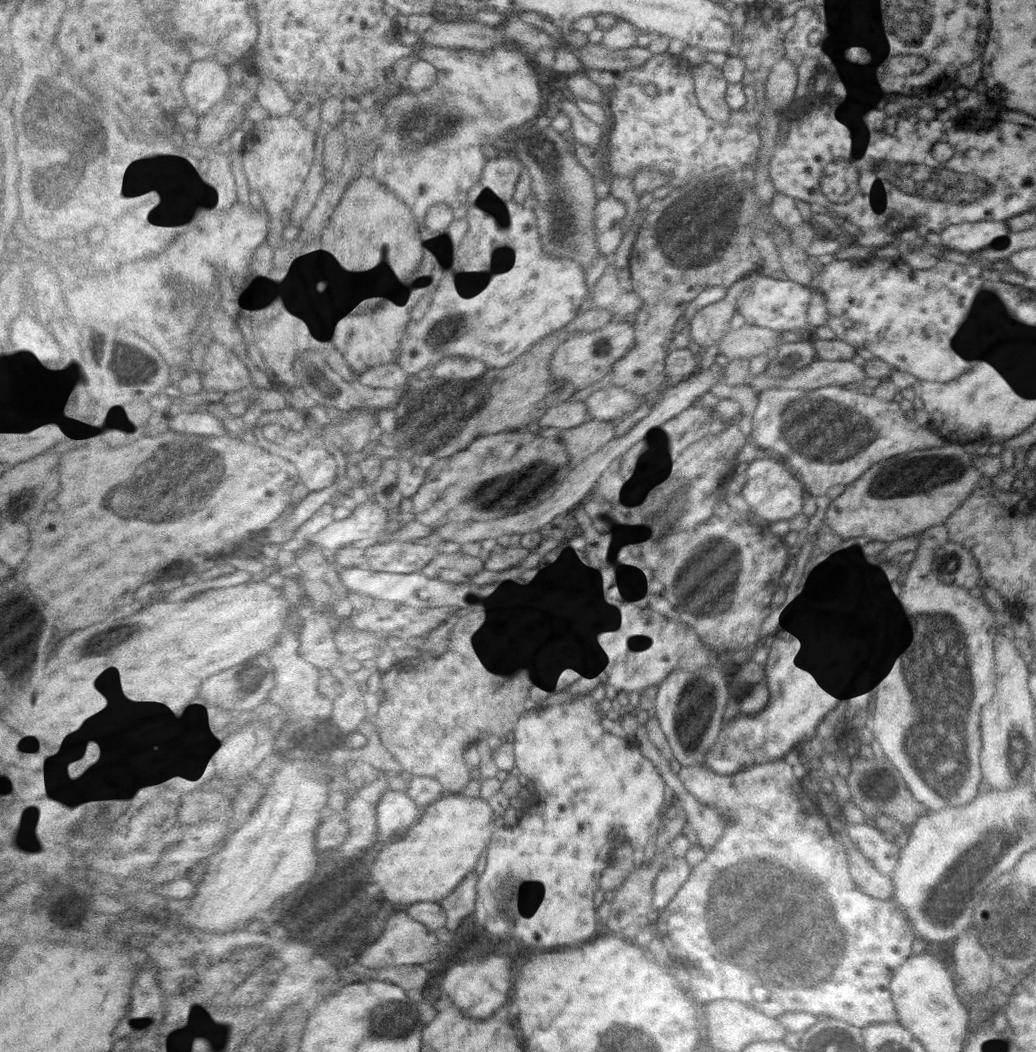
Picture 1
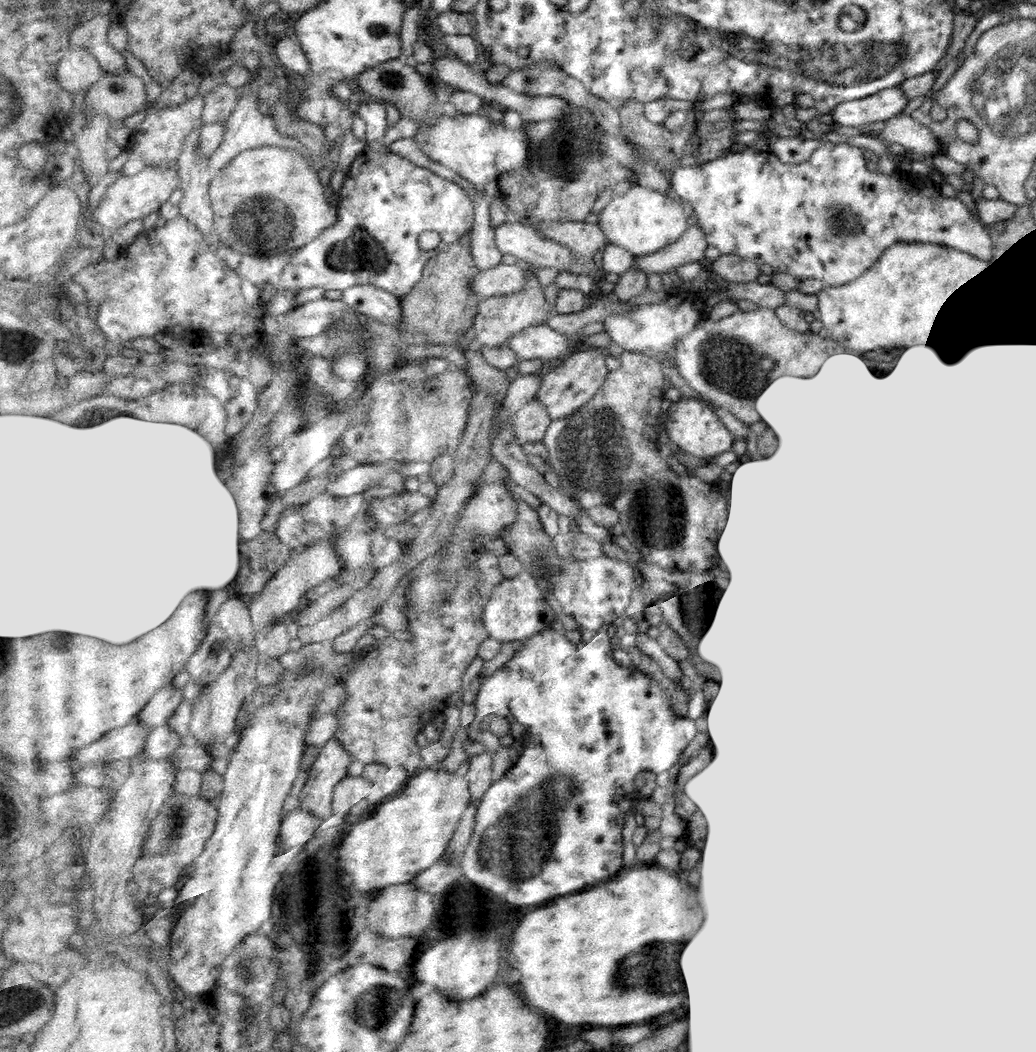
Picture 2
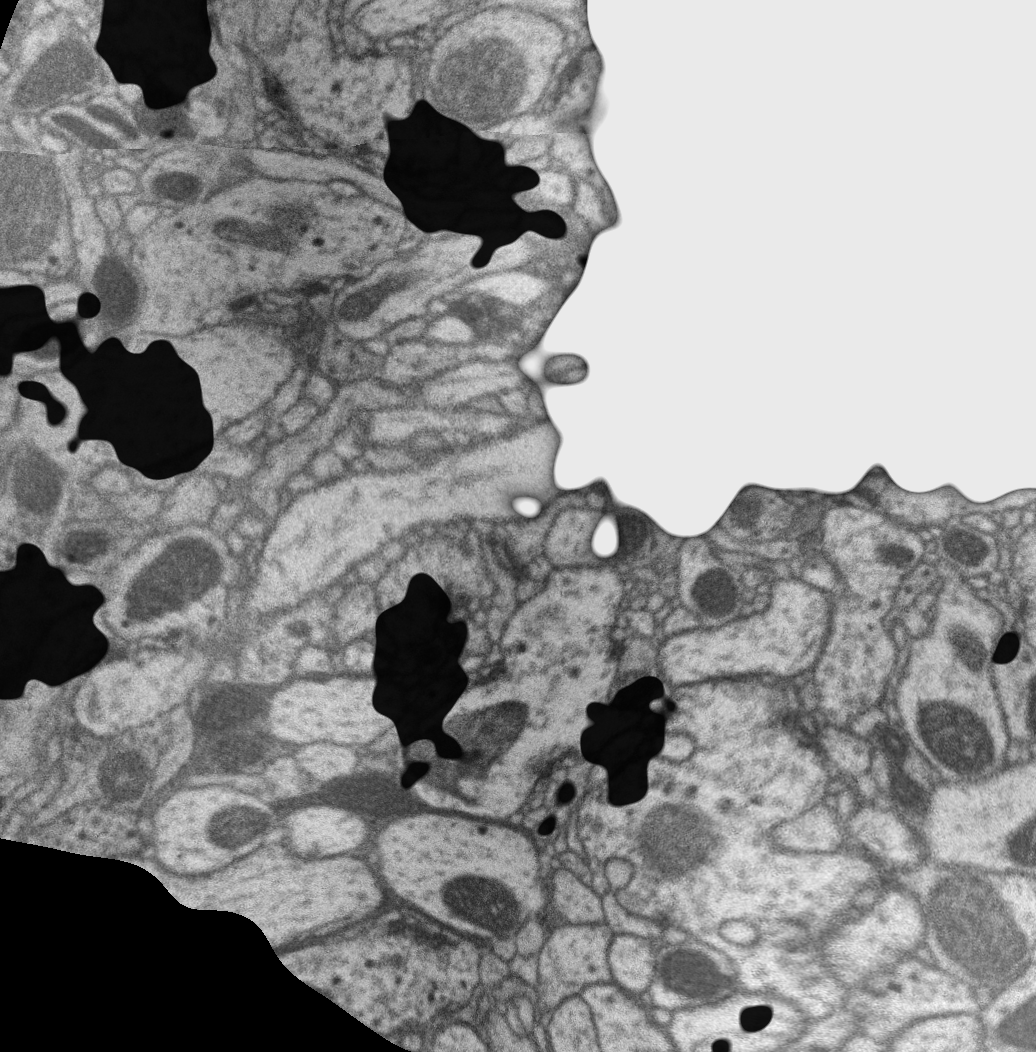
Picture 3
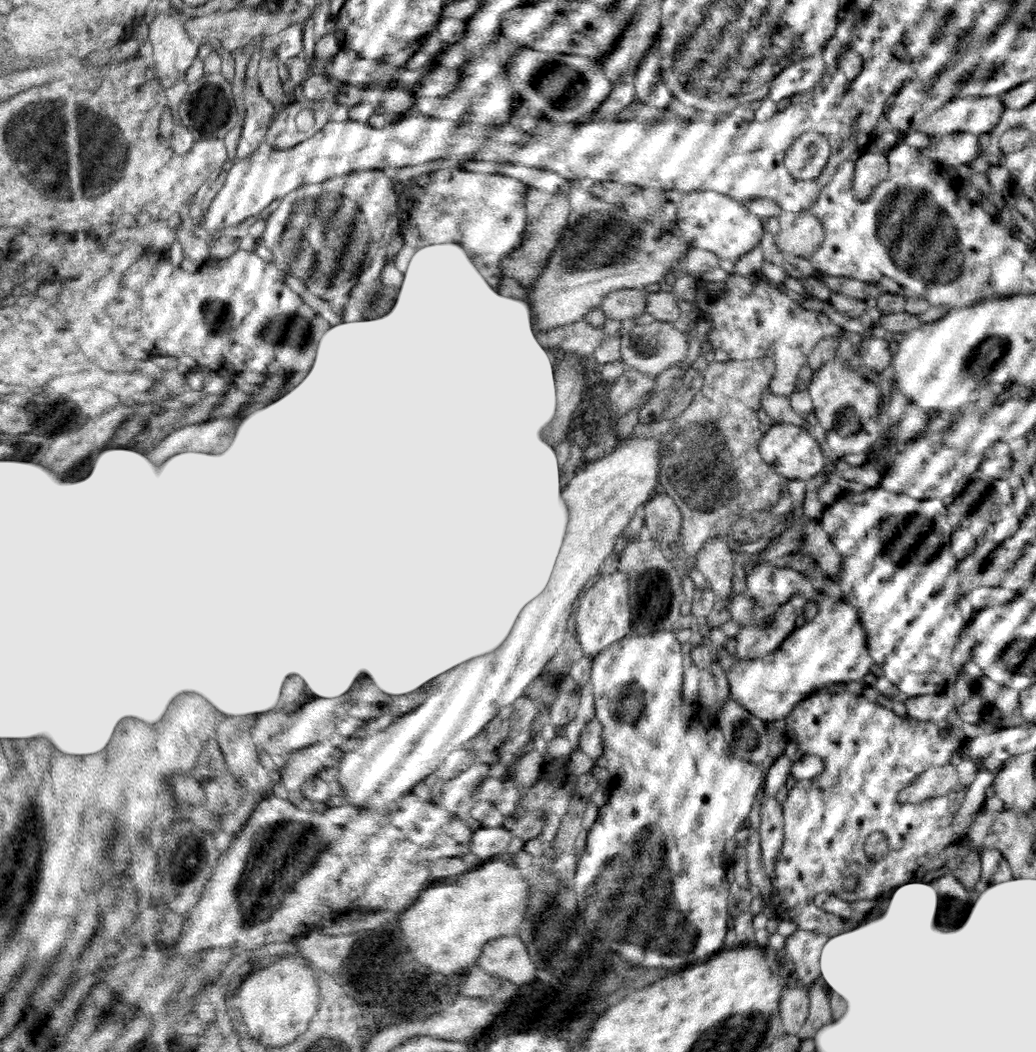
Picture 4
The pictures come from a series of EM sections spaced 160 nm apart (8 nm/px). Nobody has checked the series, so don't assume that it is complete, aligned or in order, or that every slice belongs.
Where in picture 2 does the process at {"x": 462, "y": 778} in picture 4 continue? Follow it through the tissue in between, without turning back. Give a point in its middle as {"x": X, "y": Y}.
{"x": 332, "y": 767}

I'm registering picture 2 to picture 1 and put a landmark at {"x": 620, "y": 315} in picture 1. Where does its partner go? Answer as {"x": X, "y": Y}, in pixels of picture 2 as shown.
{"x": 504, "y": 247}

